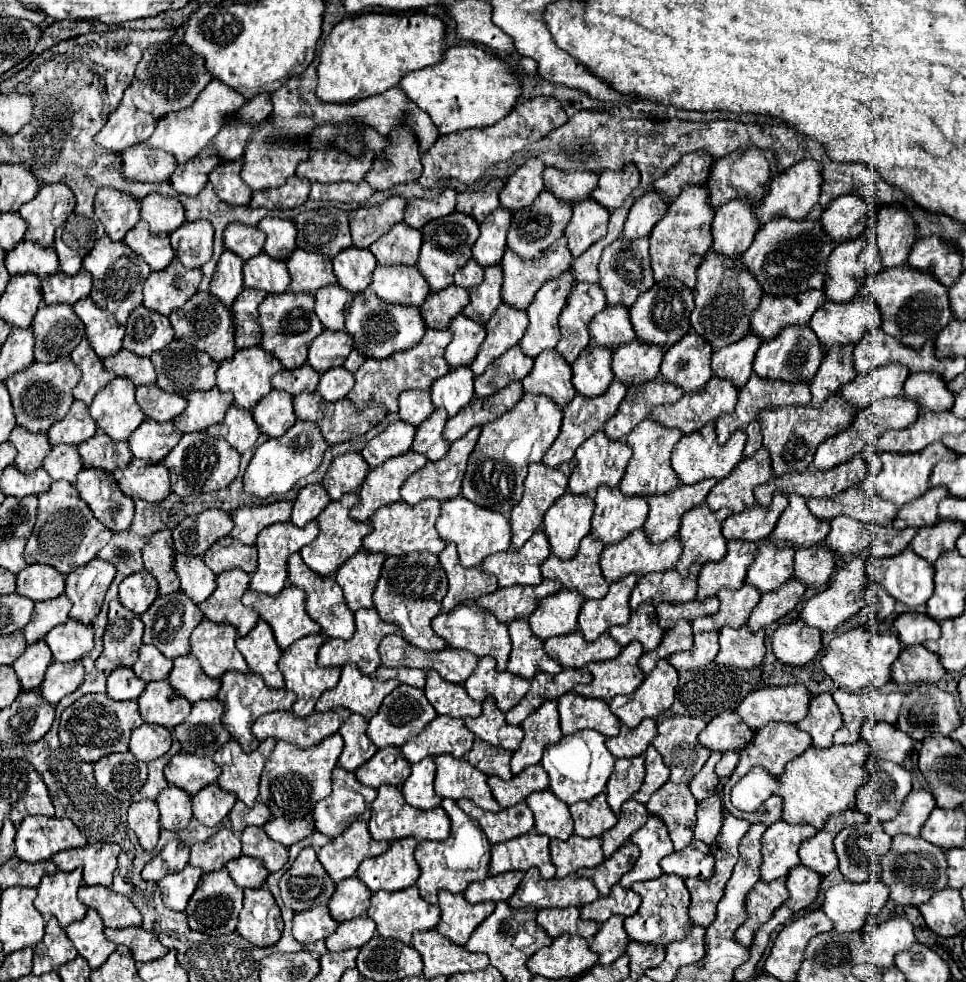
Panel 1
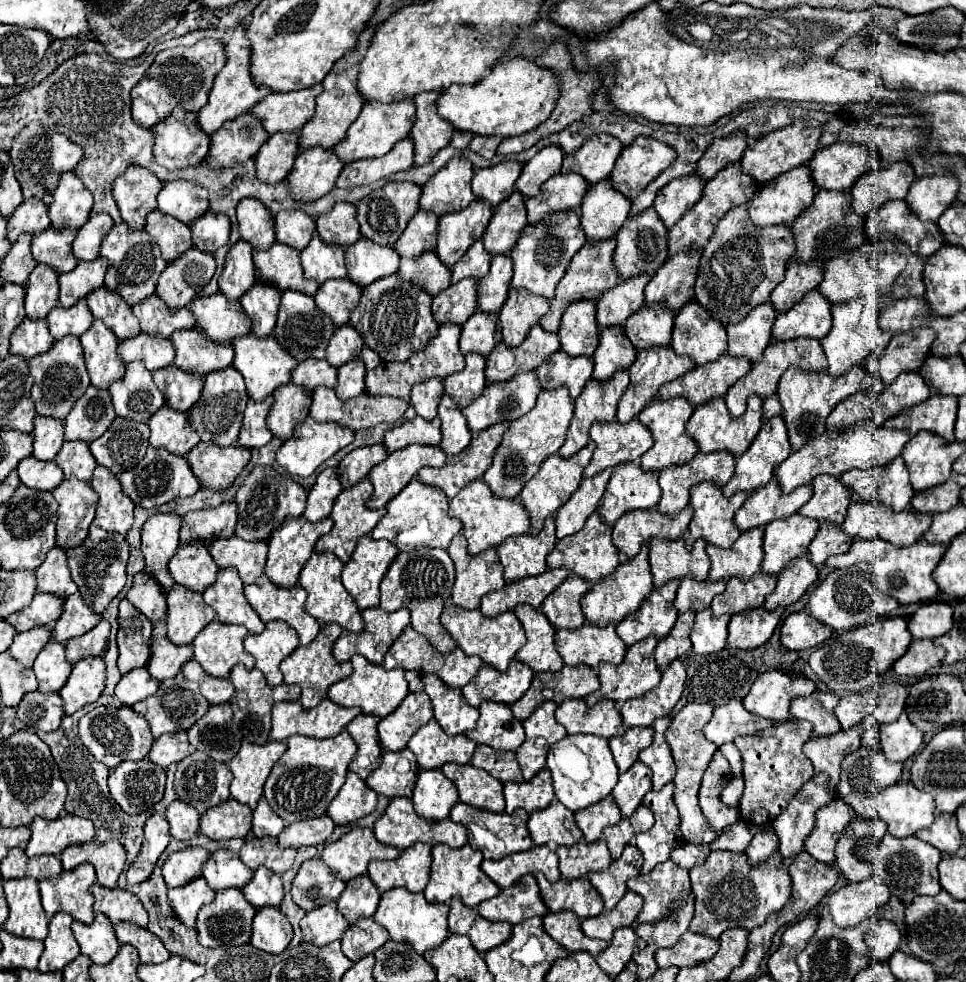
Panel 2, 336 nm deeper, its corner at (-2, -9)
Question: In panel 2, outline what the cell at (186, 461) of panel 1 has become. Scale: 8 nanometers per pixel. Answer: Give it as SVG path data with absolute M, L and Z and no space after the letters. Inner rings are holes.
M197 443L197 447L189 451L187 461L201 487L223 493L245 469L249 457L251 451L245 447L219 447L215 443Z

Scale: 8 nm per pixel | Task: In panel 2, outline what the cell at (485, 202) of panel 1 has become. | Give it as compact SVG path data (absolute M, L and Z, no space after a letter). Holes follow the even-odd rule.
M505 161L495 167L479 169L473 175L471 189L477 199L485 199L495 207L513 193L515 183L521 175L521 169L523 167L517 161Z

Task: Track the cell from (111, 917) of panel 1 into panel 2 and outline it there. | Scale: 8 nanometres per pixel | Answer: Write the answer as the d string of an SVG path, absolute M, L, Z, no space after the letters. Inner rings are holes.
M95 883L91 887L91 893L95 897L95 903L93 903L95 913L107 915L111 923L129 921L129 923L135 923L137 927L147 927L147 911L143 909L141 901L129 891L119 887L107 889Z

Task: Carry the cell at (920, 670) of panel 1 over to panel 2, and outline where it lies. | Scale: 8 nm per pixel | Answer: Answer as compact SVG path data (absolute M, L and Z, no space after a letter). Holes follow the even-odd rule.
M913 641L907 653L893 663L893 671L897 675L923 677L929 673L929 669L941 665L943 657L945 657L943 647L935 645L933 641Z

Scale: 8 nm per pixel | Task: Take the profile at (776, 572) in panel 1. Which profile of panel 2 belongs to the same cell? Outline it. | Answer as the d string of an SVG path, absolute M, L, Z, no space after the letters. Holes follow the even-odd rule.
M799 513L787 519L771 521L765 527L765 557L761 563L761 571L767 575L777 575L789 565L789 561L797 559L799 555L805 555L811 539L815 537L817 527L817 521L807 519Z

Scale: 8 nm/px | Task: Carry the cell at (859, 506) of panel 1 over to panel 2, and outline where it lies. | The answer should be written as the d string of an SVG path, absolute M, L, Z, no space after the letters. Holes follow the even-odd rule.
M895 457L891 465L873 467L867 471L847 471L839 479L851 489L853 503L879 499L893 513L905 511L915 495L907 479L907 467L903 467L903 459L899 457Z

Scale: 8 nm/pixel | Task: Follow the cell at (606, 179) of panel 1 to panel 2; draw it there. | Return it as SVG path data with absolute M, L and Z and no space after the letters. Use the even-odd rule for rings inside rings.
M639 137L623 147L615 169L611 171L611 183L627 199L633 199L647 187L647 183L667 169L673 159L675 151L665 143L651 137Z

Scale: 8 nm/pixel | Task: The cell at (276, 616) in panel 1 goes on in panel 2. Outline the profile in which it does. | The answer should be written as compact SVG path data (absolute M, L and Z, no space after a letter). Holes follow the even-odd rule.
M261 575L255 583L245 585L245 597L263 623L275 619L289 623L297 631L301 645L311 643L321 629L321 625L311 615L307 615L307 591L299 585L293 589L279 589L265 575Z

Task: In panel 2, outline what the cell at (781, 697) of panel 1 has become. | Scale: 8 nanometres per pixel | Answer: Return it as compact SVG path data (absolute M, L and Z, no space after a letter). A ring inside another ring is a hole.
M765 671L753 683L743 705L749 713L777 723L789 719L789 705L793 699L809 697L813 691L815 683L809 679L793 677L783 671Z

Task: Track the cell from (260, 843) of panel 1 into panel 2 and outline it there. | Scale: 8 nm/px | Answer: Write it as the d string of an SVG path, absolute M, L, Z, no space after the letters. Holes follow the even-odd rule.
M249 839L243 843L239 851L239 859L249 869L255 871L257 867L265 865L267 869L279 875L291 869L295 855L297 855L295 849L281 849L277 845L277 839Z

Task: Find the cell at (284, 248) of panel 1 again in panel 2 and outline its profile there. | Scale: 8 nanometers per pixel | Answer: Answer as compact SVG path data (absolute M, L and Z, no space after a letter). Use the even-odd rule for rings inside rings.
M281 211L275 217L275 235L277 241L293 249L307 247L315 231L315 221L303 211Z

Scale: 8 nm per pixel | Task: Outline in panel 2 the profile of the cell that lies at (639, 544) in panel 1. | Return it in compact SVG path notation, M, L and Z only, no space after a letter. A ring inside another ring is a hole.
M685 507L675 519L667 519L655 509L639 509L623 515L613 527L613 545L627 559L633 559L641 543L653 539L683 539L691 521L691 507Z

